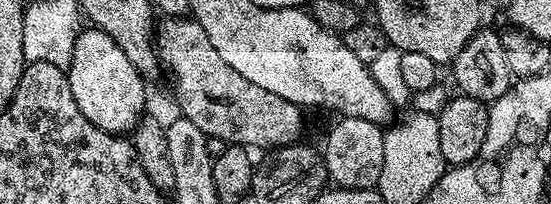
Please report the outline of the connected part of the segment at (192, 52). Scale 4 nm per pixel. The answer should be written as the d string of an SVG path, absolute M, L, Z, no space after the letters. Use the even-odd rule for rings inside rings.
M167 17L157 27L157 54L164 68L171 70L175 78L175 99L179 102L182 118L188 119L208 140L220 139L223 145L238 145L248 149L267 147L278 149L290 147L300 142L303 136L304 108L298 107L293 101L285 101L285 97L277 97L277 93L269 93L269 89L261 89L261 85L253 85L246 77L241 77L233 65L221 58L221 53L213 49L209 37L205 37L205 29L191 17Z

